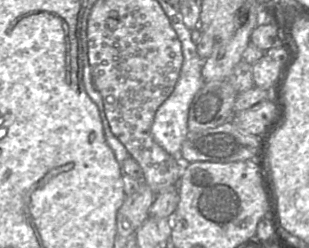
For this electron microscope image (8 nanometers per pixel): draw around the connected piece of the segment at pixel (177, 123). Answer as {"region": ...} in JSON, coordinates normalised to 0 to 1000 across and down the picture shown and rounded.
{"region":[[[628,129],[618,133],[618,149],[608,149],[608,177],[605,177],[605,210],[599,218],[595,190],[589,161],[583,149],[576,157],[586,169],[589,214],[592,214],[592,254],[586,270],[586,286],[579,298],[579,315],[570,331],[570,343],[560,359],[553,383],[534,403],[534,411],[508,440],[498,472],[498,488],[489,508],[489,544],[502,573],[518,585],[544,621],[563,633],[573,649],[586,649],[586,593],[602,560],[608,532],[608,464],[612,464],[612,435],[621,415],[621,403],[634,375],[654,355],[660,339],[660,323],[654,315],[654,270],[663,242],[654,242],[634,202],[634,137]]]}

